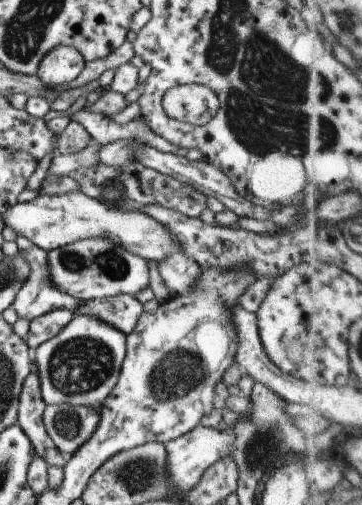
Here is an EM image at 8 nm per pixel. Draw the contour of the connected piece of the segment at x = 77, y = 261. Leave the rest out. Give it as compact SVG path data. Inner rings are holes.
M88 238L69 243L47 252L49 278L53 286L75 300L113 298L117 294L131 294L149 286L149 266L137 254L113 244L105 238Z

